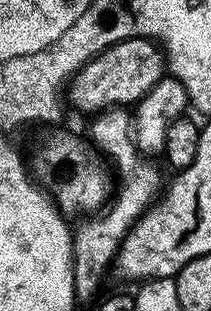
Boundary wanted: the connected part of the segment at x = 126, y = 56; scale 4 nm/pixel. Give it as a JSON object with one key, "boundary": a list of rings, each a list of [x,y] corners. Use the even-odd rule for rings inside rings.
{"boundary":[[[124,39],[107,47],[76,72],[72,86],[74,108],[77,112],[92,111],[91,113],[127,108],[139,103],[141,97],[165,75],[166,56],[153,40]]]}

